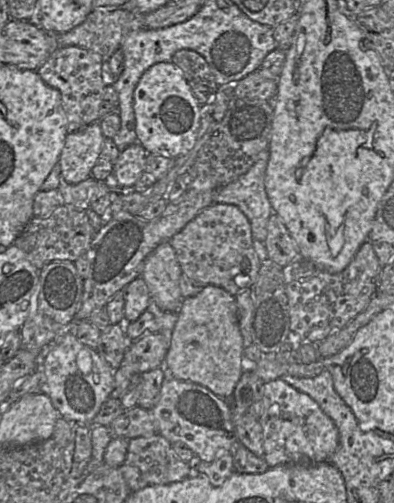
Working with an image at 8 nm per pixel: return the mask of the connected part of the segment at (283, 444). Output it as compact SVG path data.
M281 378L264 383L259 422L263 430L263 458L270 468L285 464L312 466L330 462L339 444L338 429L319 404Z

